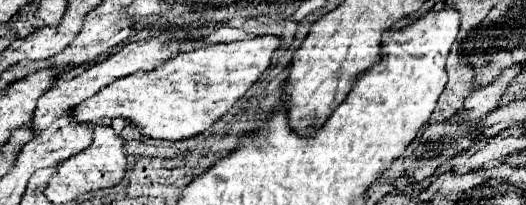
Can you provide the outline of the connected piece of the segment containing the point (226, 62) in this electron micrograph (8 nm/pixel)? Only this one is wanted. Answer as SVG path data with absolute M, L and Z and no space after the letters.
M260 36L184 52L152 72L134 72L118 78L96 96L78 104L72 116L86 124L94 124L98 118L126 118L134 122L142 134L158 140L174 142L194 138L218 122L234 102L246 94L272 64L272 54L280 44L282 40L276 36Z

